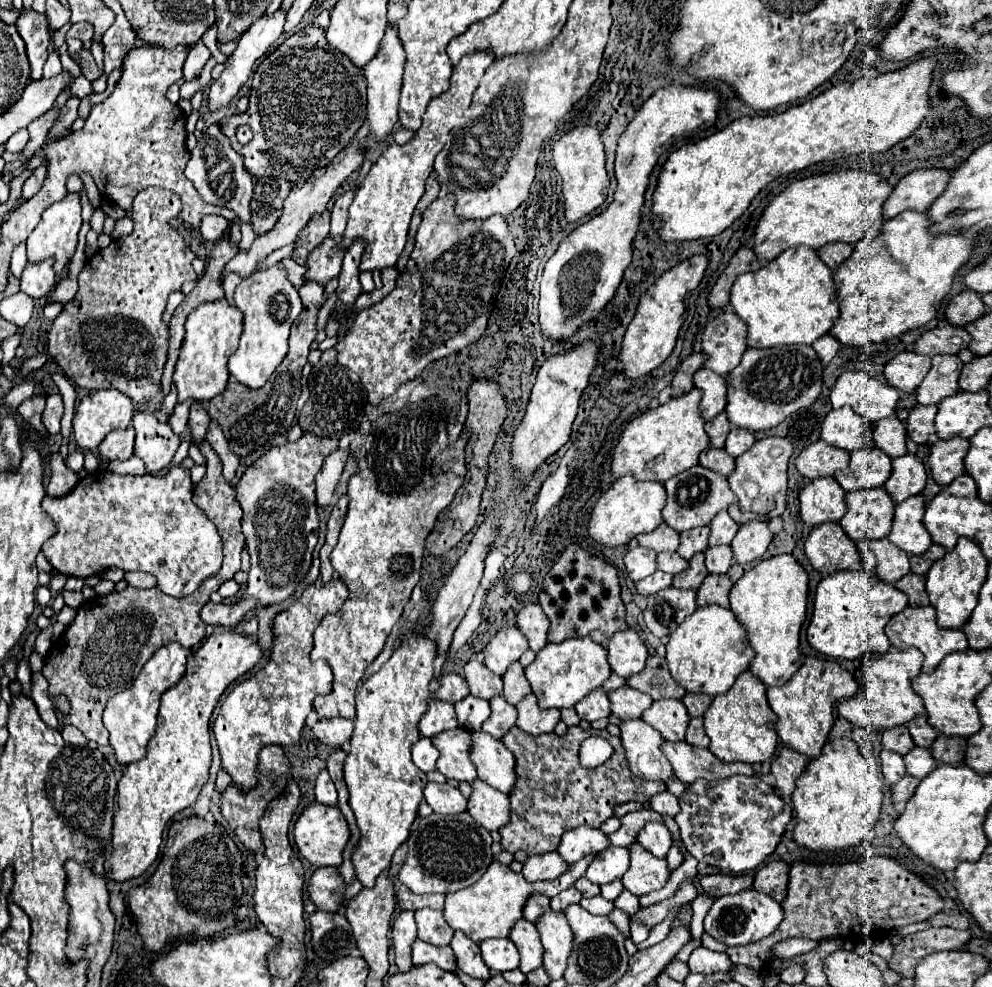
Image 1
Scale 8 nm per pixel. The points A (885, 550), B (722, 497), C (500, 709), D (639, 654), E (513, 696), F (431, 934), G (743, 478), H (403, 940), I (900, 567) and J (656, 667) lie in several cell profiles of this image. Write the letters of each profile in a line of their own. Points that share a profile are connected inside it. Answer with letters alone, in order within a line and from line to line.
A I
B
C
D
E
F
G
H
J

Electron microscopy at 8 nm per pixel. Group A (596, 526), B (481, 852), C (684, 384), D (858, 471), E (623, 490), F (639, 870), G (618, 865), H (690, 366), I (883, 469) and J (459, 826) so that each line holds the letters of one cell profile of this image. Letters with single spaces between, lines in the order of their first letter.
A E
B J
C H
D I
F
G

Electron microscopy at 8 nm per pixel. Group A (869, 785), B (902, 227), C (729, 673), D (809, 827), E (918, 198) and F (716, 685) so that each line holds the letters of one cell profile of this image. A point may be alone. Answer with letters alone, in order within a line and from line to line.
A D
B
C F
E

